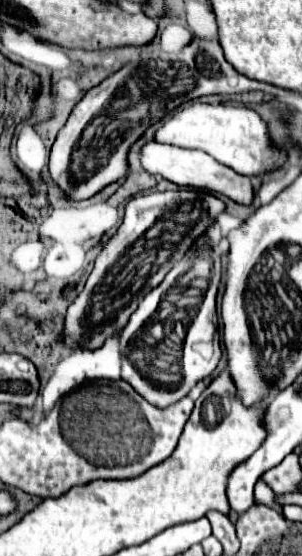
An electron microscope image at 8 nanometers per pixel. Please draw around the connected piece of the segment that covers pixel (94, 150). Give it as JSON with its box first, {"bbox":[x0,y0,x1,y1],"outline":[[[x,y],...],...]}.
{"bbox":[50,39,286,199],"outline":[[[192,39],[182,53],[160,53],[140,63],[128,63],[98,87],[90,89],[72,109],[66,125],[60,129],[52,153],[50,173],[58,187],[72,199],[88,199],[108,183],[128,175],[128,151],[146,133],[148,127],[164,119],[172,109],[206,95],[234,95],[244,91],[268,91],[282,97],[286,91],[258,83],[240,75],[218,49],[214,41]]]}

